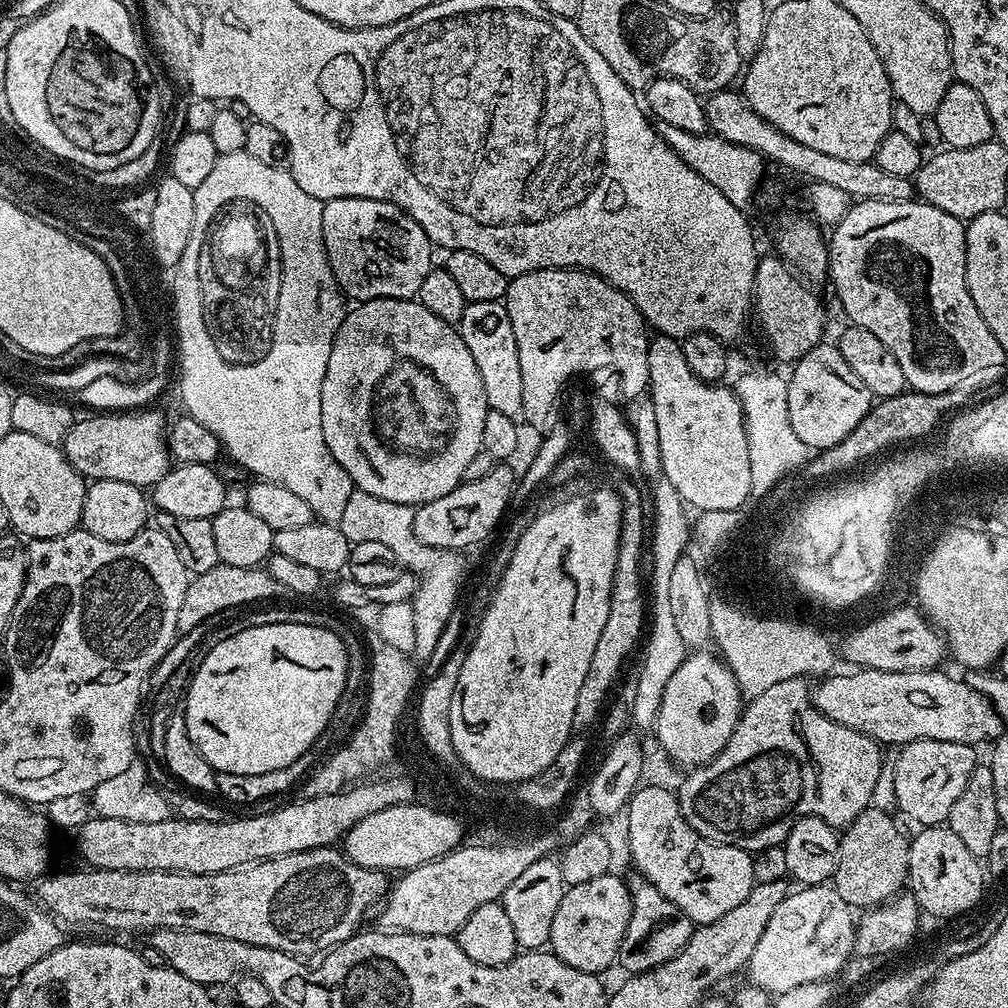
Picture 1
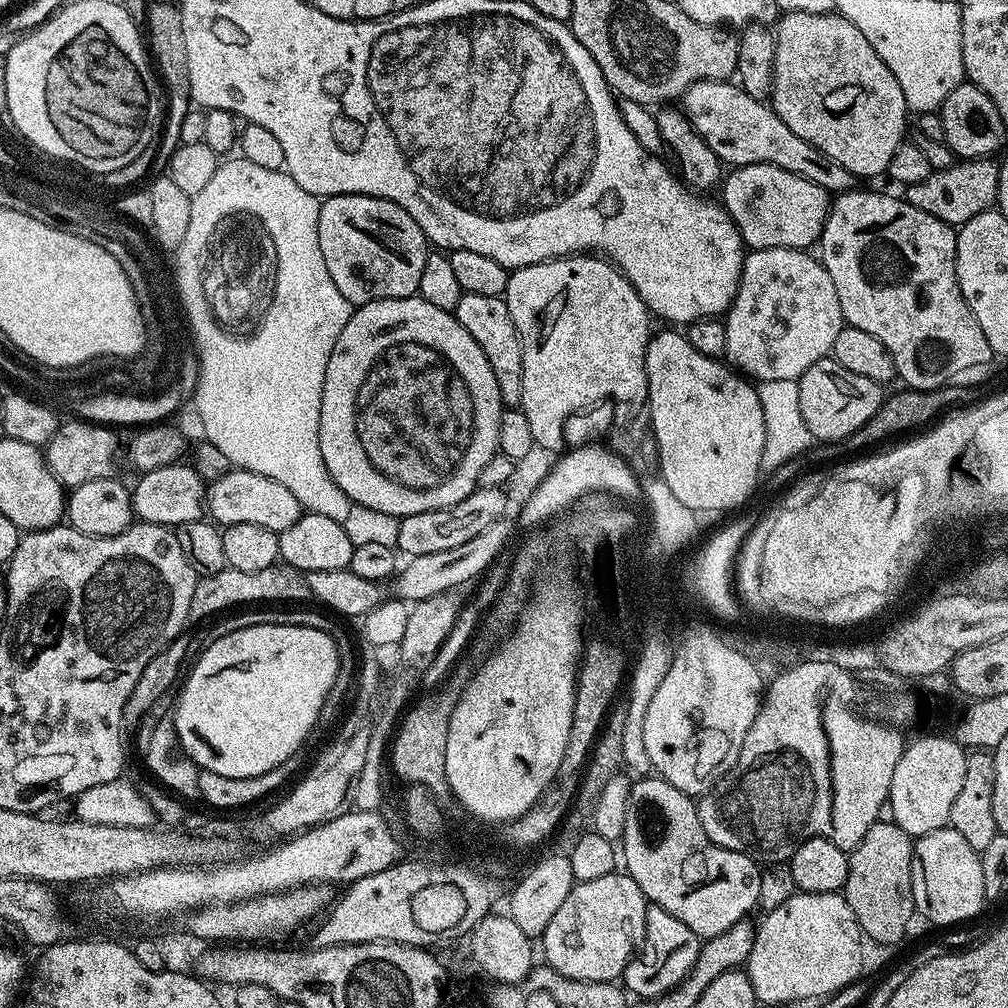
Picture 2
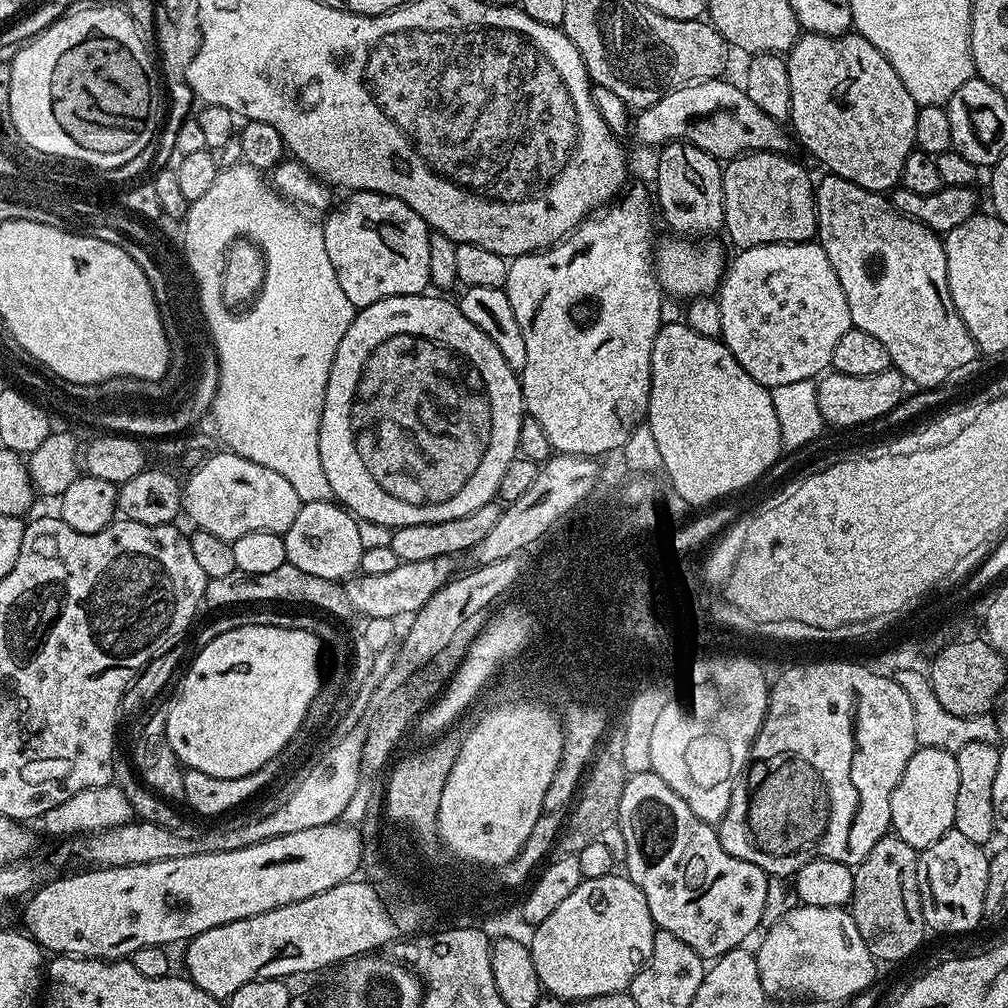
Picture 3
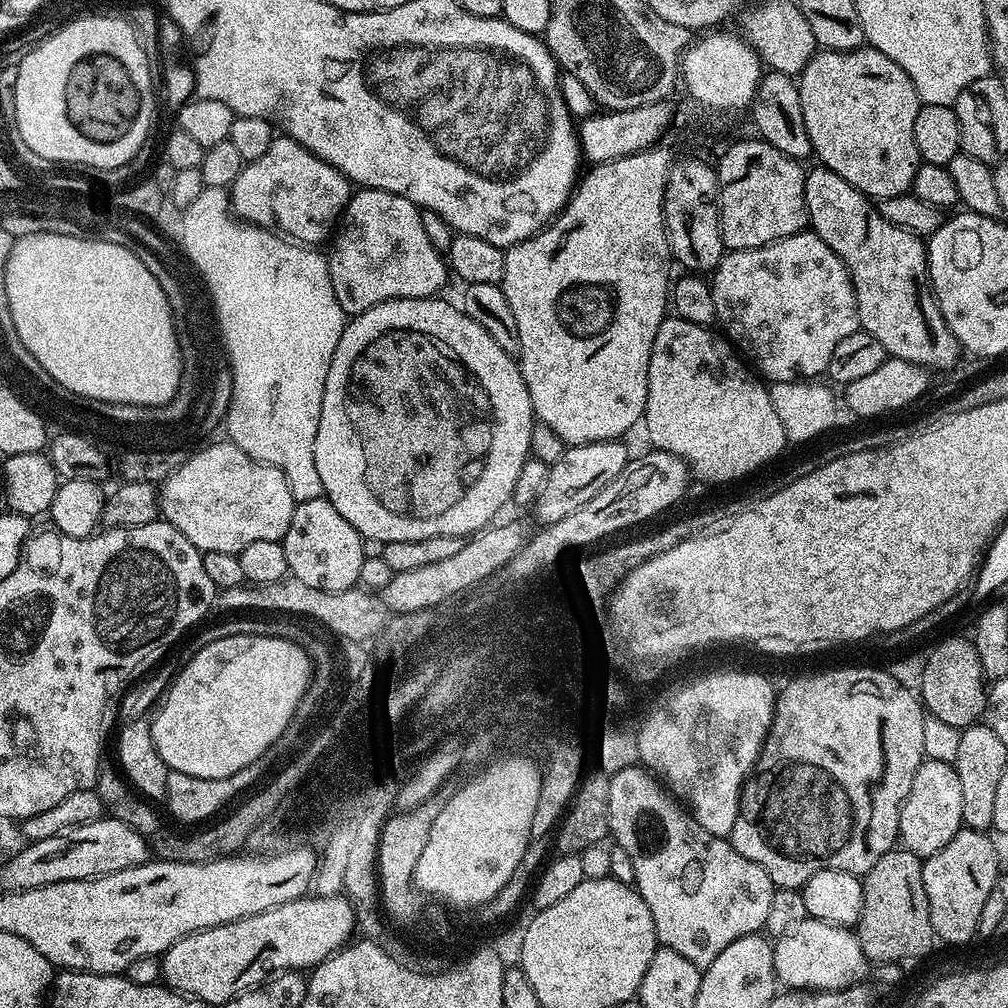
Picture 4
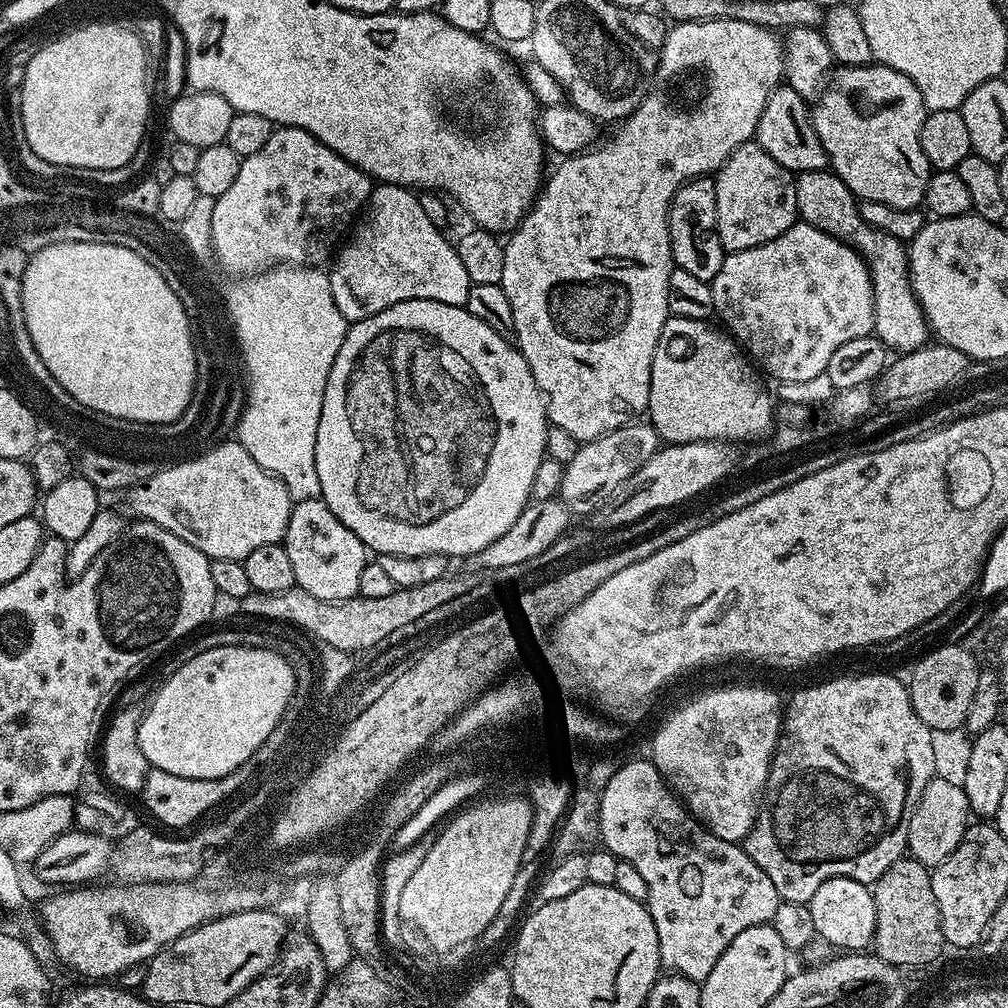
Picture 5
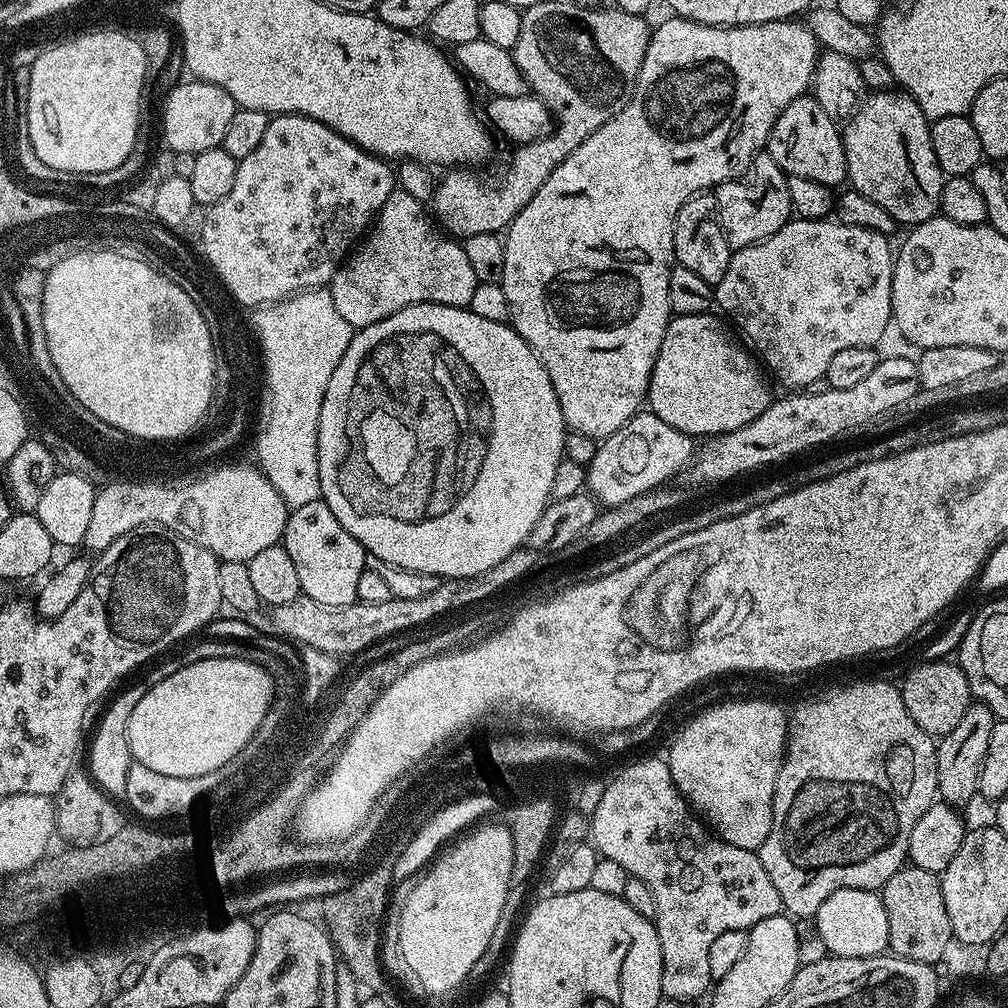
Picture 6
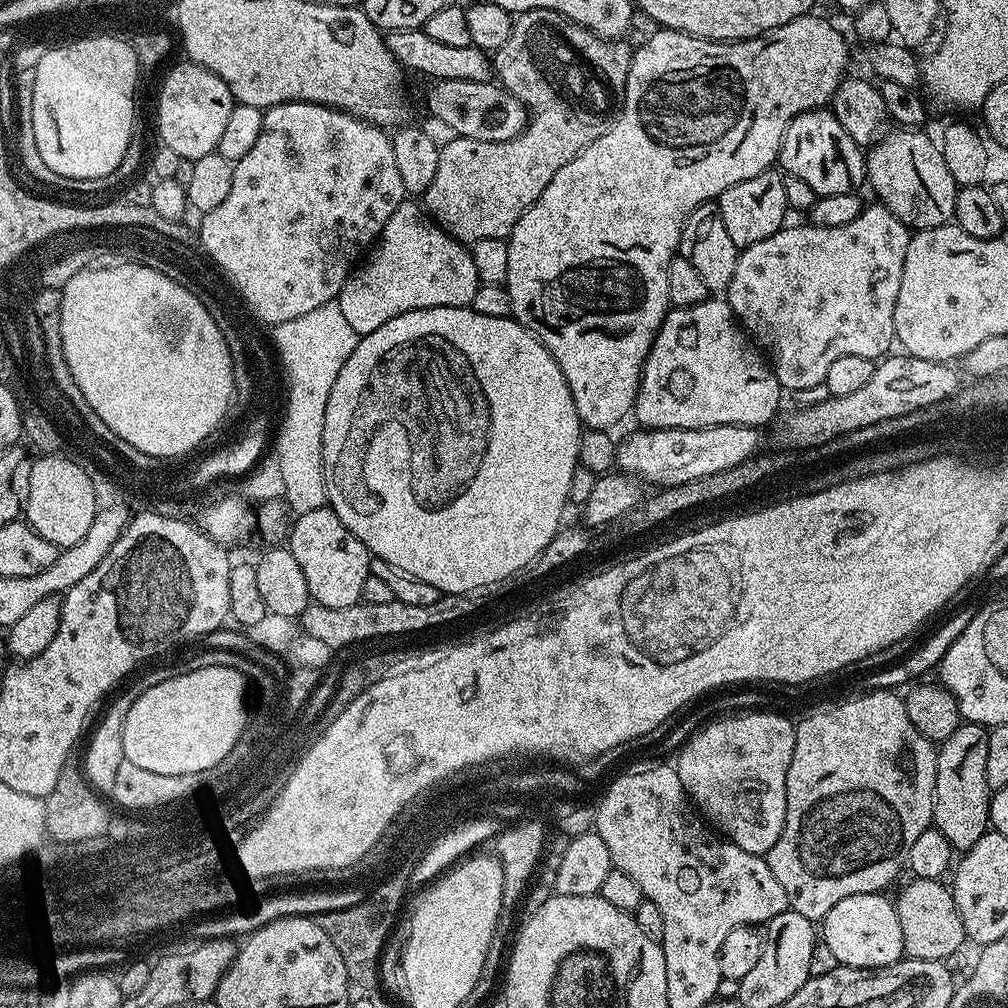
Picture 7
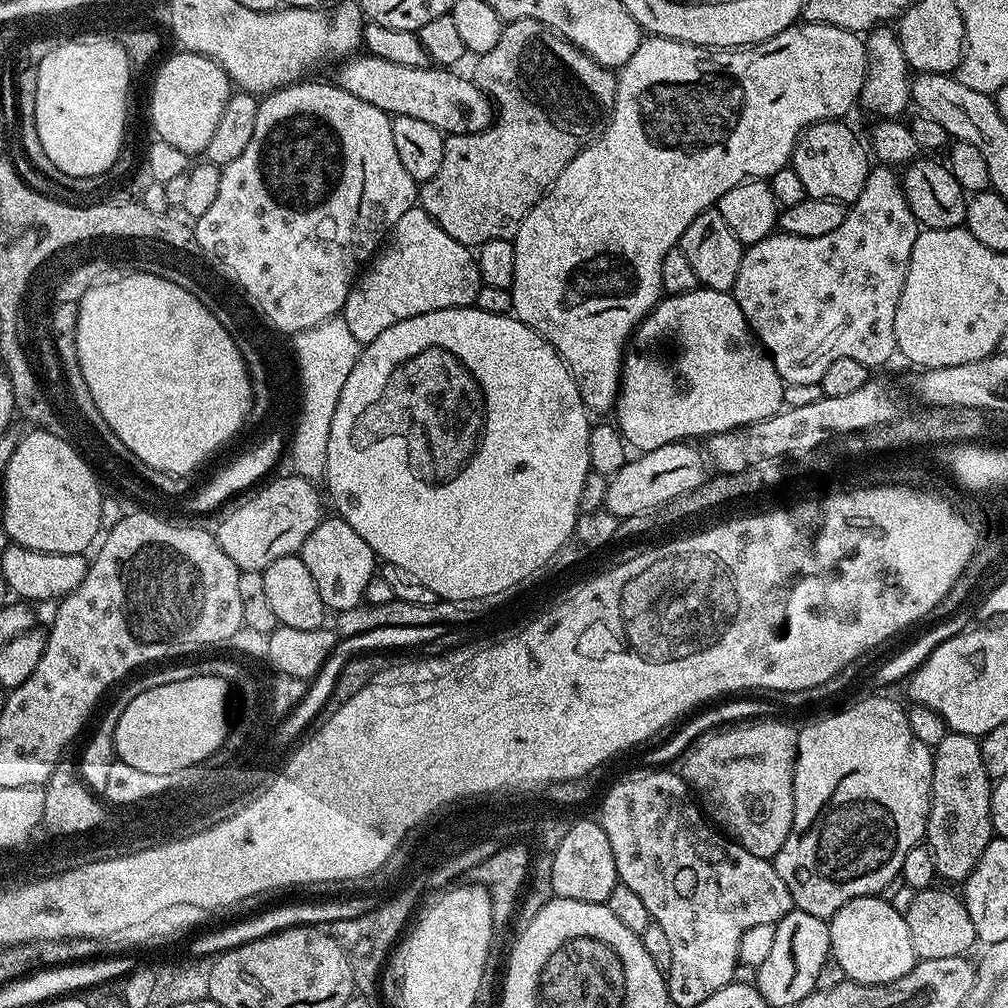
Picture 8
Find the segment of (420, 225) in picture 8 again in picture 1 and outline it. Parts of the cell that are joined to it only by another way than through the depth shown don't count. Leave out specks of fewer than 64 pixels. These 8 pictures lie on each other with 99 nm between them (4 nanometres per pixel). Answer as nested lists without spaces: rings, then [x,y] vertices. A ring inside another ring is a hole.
[[[349,196],[325,200],[322,242],[336,285],[352,302],[419,297],[422,282],[434,267],[434,245],[426,230],[390,202]]]

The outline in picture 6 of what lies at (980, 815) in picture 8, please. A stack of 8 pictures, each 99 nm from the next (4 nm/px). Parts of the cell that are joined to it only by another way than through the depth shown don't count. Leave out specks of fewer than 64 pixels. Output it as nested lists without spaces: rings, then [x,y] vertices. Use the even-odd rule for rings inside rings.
[[[972,703],[962,714],[962,722],[950,730],[936,744],[936,786],[938,796],[943,803],[953,806],[968,804],[978,792],[978,778],[982,770],[982,762],[986,758],[986,746],[990,746],[990,730],[994,730],[996,717],[985,704]]]

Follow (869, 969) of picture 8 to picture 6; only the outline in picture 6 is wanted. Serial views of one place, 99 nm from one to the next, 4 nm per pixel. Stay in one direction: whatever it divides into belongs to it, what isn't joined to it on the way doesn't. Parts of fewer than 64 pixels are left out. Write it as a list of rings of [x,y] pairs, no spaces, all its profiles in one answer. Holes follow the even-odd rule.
[[[871,888],[834,890],[834,894],[830,894],[830,898],[818,906],[814,923],[815,935],[820,936],[833,956],[866,958],[879,956],[888,948],[890,926],[886,922],[886,906],[881,893]]]

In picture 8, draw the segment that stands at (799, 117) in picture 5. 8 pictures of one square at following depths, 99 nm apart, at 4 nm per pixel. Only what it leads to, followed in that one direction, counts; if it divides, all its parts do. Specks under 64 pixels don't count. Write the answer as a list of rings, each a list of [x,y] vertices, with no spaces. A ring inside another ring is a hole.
[[[820,120],[800,133],[796,149],[792,151],[790,167],[802,178],[811,198],[839,200],[845,206],[864,193],[864,183],[870,171],[869,153],[860,140],[840,120]],[[865,152],[865,153],[864,153]]]

